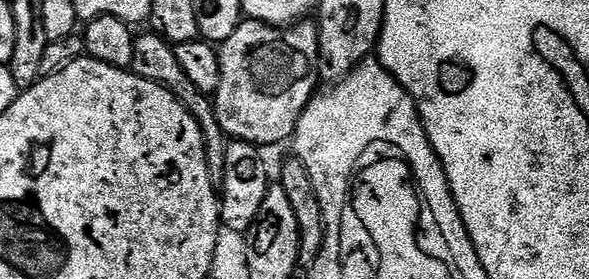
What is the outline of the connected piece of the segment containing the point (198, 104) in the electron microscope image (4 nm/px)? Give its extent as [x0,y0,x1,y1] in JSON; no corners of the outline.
[129,31,227,171]

